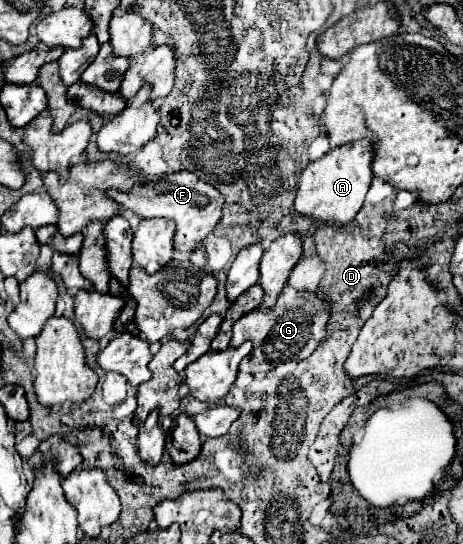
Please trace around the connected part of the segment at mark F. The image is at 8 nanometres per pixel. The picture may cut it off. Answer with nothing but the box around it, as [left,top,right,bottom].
[109,172,225,254]

